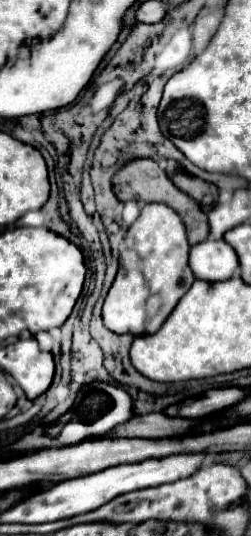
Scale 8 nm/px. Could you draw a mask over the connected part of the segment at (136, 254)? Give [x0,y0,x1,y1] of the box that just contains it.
[102,203,194,333]

